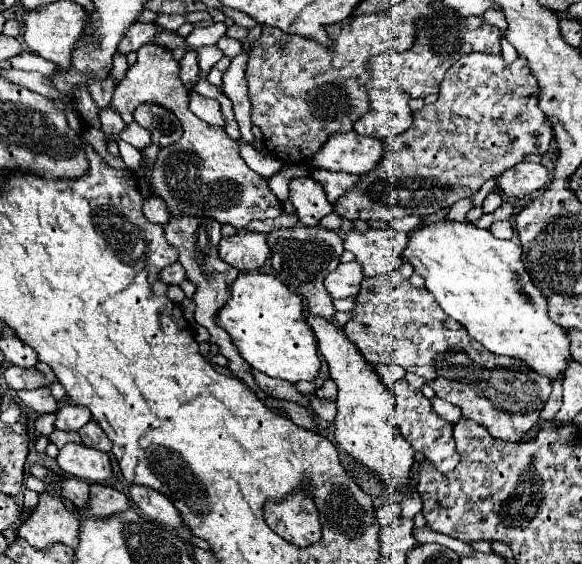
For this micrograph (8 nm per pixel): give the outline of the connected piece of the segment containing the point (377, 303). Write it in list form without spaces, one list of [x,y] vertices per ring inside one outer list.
[[[399,272],[365,278],[361,282],[361,290],[355,296],[355,308],[351,310],[351,320],[343,326],[343,332],[361,350],[367,362],[399,364],[407,372],[423,376],[441,400],[461,408],[463,418],[475,420],[477,424],[485,426],[491,436],[507,442],[521,440],[521,436],[539,420],[539,414],[551,394],[551,380],[547,380],[547,376],[531,372],[531,368],[527,368],[523,360],[495,356],[493,352],[487,352],[489,356],[481,358],[477,352],[479,344],[467,336],[467,330],[459,322],[451,320],[451,316],[447,316],[439,308],[439,304],[435,304],[435,298],[425,288],[411,286],[409,280],[405,280]]]

